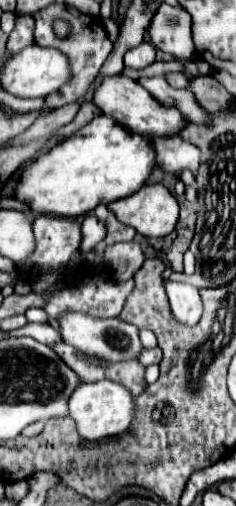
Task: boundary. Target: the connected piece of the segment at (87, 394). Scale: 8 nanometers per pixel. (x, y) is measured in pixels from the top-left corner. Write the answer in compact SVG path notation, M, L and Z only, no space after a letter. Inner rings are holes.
M108 379L96 383L80 383L68 401L68 411L76 421L78 435L88 441L98 441L102 437L124 433L130 427L134 415L134 399L130 393L126 393L126 389L122 389L122 385Z

